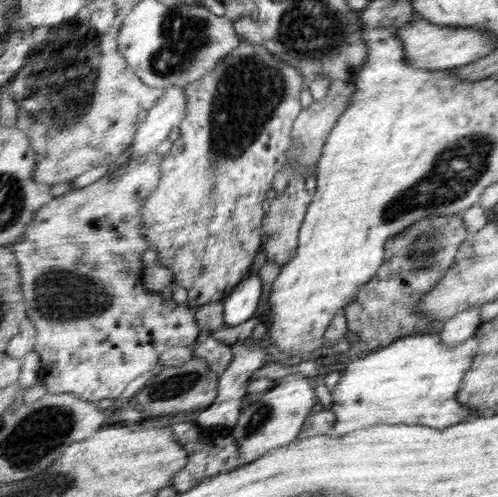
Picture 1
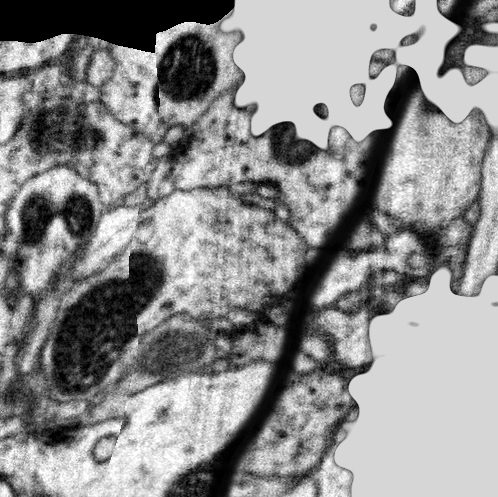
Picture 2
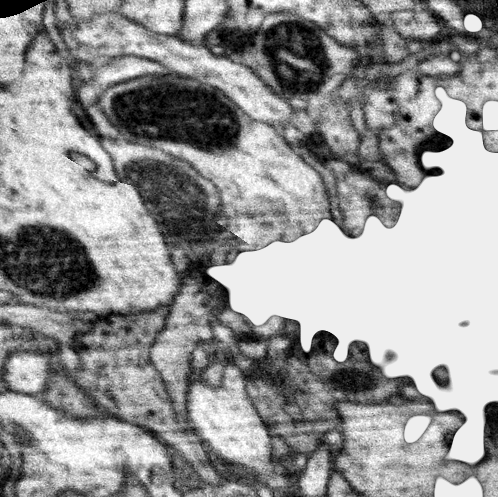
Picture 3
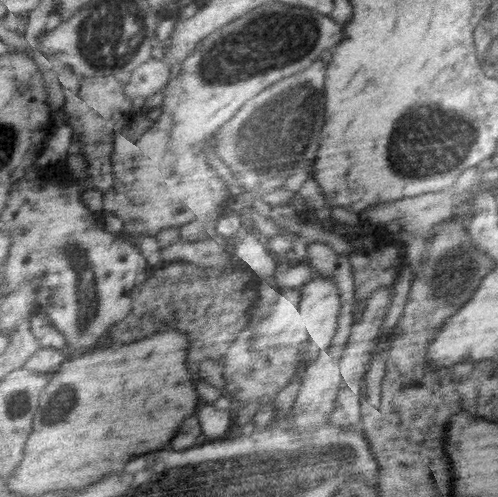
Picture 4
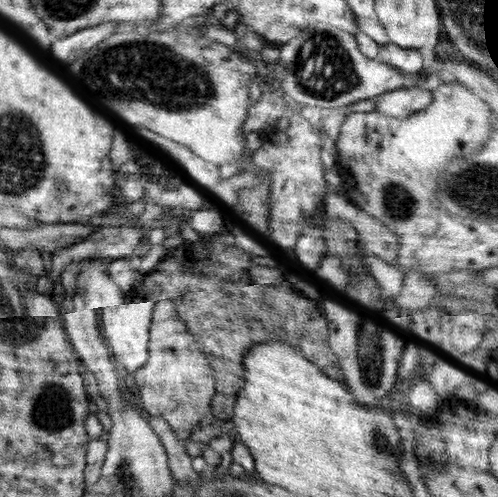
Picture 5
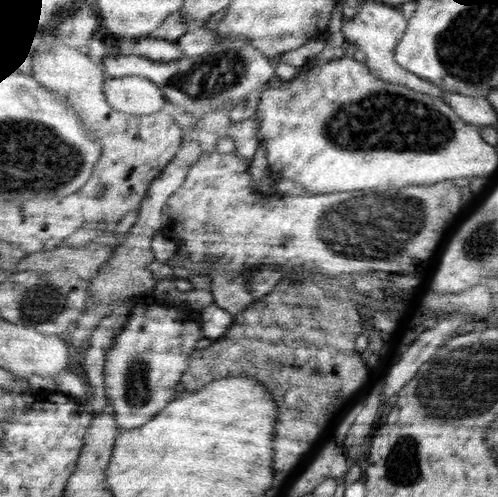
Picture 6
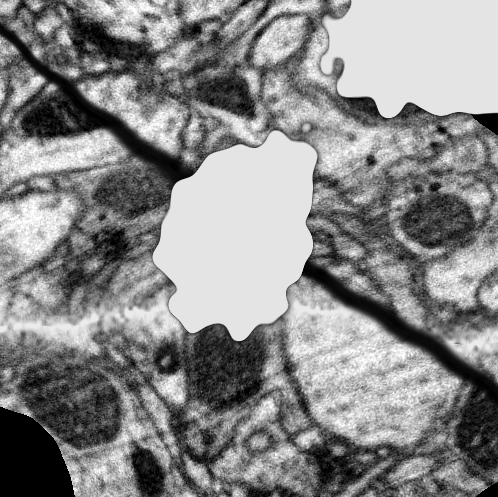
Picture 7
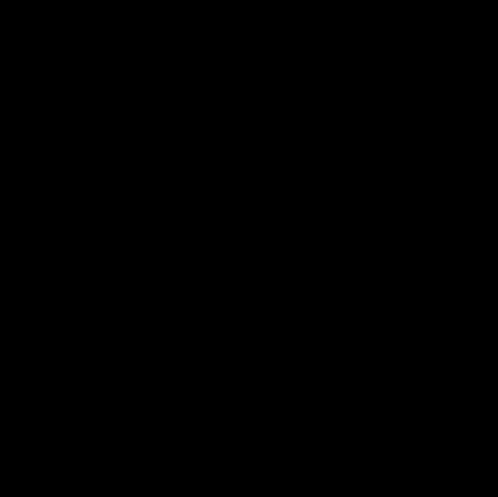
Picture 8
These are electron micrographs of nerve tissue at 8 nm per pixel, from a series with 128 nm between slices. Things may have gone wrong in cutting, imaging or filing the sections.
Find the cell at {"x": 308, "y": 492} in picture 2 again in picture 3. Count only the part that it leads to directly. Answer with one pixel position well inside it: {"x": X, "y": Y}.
{"x": 27, "y": 372}

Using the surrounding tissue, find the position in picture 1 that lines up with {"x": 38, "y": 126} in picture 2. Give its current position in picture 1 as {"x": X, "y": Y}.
{"x": 67, "y": 43}

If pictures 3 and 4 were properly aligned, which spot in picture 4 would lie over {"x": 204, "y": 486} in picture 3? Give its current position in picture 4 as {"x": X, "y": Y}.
{"x": 313, "y": 385}

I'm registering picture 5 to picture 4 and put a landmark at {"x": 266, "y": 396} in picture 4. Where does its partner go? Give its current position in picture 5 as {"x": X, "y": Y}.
{"x": 176, "y": 415}

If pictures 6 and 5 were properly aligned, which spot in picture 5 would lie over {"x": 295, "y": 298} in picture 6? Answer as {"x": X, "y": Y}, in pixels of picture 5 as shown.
{"x": 201, "y": 235}

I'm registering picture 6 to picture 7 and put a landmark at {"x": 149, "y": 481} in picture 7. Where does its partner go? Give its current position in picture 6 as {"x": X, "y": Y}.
{"x": 408, "y": 462}

